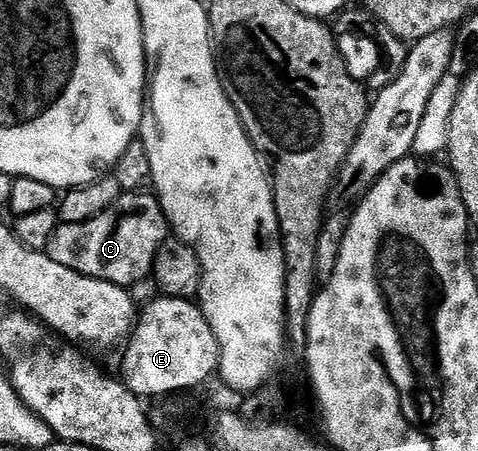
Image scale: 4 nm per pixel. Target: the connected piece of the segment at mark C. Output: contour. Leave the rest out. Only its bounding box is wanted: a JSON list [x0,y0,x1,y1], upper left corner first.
[45,192,169,288]

